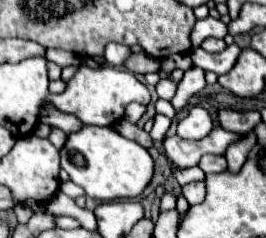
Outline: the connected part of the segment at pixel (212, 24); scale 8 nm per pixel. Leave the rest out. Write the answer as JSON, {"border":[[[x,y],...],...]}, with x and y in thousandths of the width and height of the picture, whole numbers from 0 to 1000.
{"border":[[[763,76],[763,84],[741,84],[726,134],[718,134],[718,176],[726,193],[756,193],[756,176],[786,151],[808,151],[808,160],[838,160],[853,143],[853,101],[816,84],[816,76]]]}

